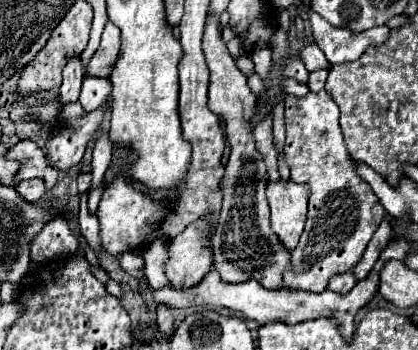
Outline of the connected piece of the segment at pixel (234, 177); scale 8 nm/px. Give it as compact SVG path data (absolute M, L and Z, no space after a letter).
M208 17L202 43L208 69L210 69L210 89L208 107L222 117L226 127L226 137L230 143L230 157L226 163L226 173L222 179L222 209L218 215L218 225L212 237L214 245L214 269L226 283L242 283L256 279L266 289L282 289L282 273L290 269L290 249L282 245L270 227L270 207L264 195L266 187L266 165L264 157L256 149L254 141L254 117L256 117L256 95L248 87L248 79L236 67L232 55L222 43L220 19Z

